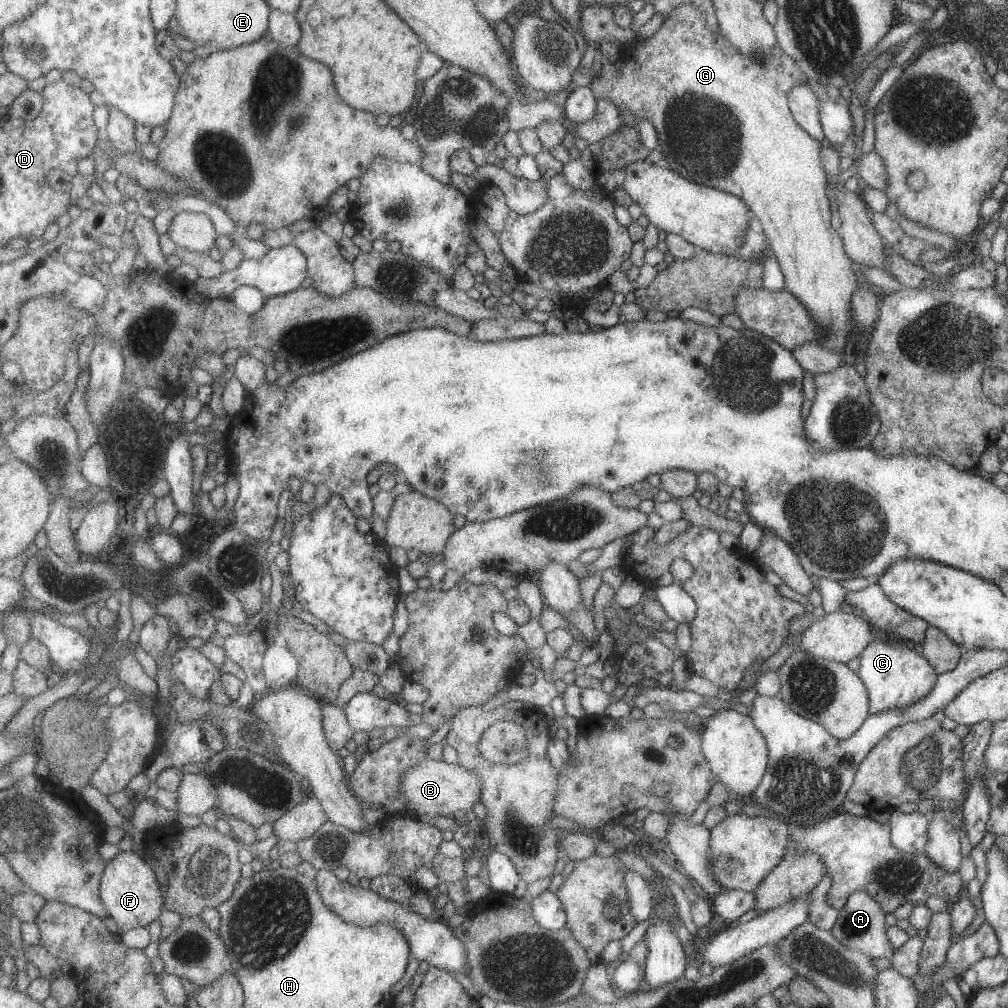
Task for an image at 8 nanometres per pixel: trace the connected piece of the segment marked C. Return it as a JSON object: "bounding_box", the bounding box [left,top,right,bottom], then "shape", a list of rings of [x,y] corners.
{"bounding_box":[857,638,936,715],"shape":[[[874,638],[858,656],[860,665],[857,676],[865,685],[868,694],[869,715],[879,714],[883,710],[901,710],[929,694],[936,672],[923,655],[917,654],[911,646],[899,640]]]}

